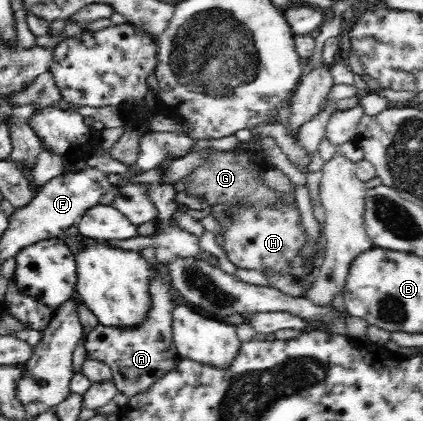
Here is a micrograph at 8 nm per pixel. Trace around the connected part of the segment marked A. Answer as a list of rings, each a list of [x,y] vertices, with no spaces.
[[[154,277],[147,282],[147,291],[150,292],[150,306],[142,321],[130,327],[99,323],[87,333],[84,342],[87,357],[107,363],[111,367],[118,392],[128,398],[143,393],[148,385],[152,385],[167,370],[174,369],[180,359],[172,335],[172,315],[177,306],[172,287],[160,277]]]

